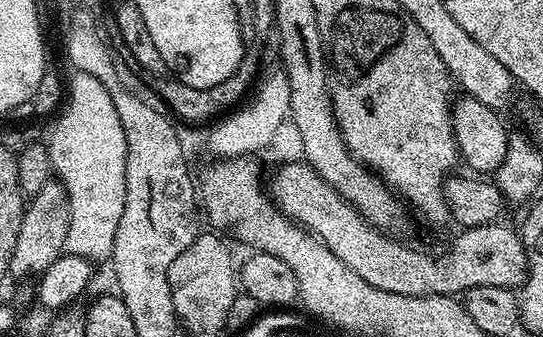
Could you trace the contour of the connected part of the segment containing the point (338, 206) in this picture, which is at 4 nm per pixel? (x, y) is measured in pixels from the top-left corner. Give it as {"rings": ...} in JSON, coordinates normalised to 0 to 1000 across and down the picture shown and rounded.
{"rings":[[[549,481],[551,487],[521,487],[506,513],[501,516],[499,534],[495,522],[495,579],[501,605],[529,644],[530,653],[541,653],[552,677],[565,680],[582,712],[589,712],[595,727],[613,754],[621,754],[621,766],[628,777],[635,777],[635,789],[643,789],[643,801],[650,801],[657,813],[665,813],[665,825],[672,825],[672,837],[680,837],[680,849],[694,849],[694,861],[709,861],[716,872],[738,872],[740,878],[829,878],[832,884],[843,881],[847,872],[856,872],[867,855],[878,849],[910,849],[921,852],[923,858],[958,858],[967,837],[971,822],[971,739],[963,721],[958,691],[934,671],[926,671],[923,659],[908,665],[888,665],[886,671],[871,671],[869,677],[851,680],[843,694],[845,703],[831,724],[831,739],[825,742],[818,760],[792,760],[786,748],[770,748],[764,736],[755,736],[750,724],[740,724],[740,709],[726,700],[716,700],[709,688],[698,688],[687,674],[681,659],[674,653],[646,605],[635,599],[635,588],[628,588],[628,576],[621,576],[621,564],[613,564],[613,552],[606,552],[606,540],[593,534],[589,522],[580,513],[564,481]]]}

